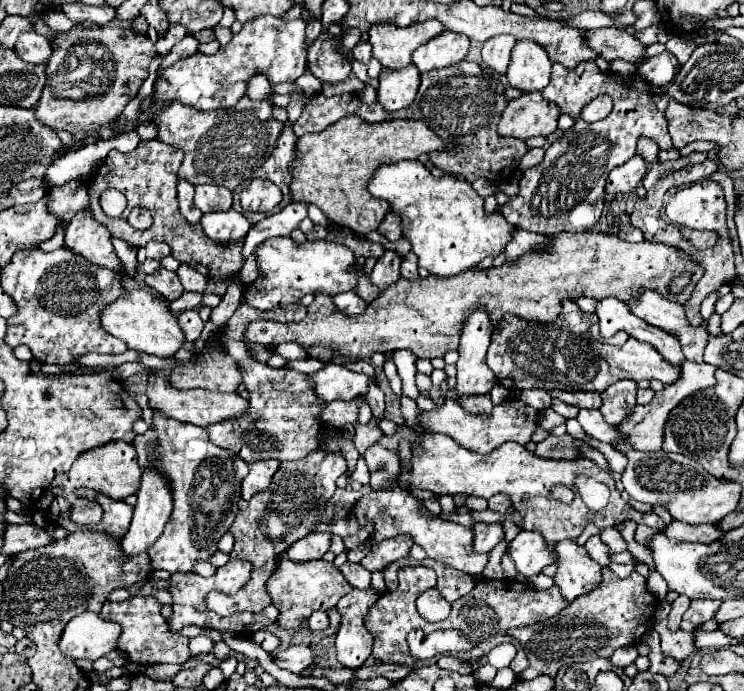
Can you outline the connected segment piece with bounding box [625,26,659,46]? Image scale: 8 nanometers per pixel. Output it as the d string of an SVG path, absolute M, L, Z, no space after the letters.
M651 26L651 28L645 28L641 32L637 32L635 28L625 28L629 34L633 34L635 38L639 38L641 44L649 46L649 44L655 44L657 42L657 34L659 34L659 26Z

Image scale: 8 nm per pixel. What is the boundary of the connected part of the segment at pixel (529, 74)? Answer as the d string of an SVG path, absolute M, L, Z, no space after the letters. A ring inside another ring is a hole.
M519 40L511 50L511 62L507 70L509 84L523 92L543 90L549 82L551 60L545 48L533 40Z

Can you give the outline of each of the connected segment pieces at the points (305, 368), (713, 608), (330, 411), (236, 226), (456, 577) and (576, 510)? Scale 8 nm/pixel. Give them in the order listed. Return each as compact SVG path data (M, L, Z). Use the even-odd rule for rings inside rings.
M307 356L307 358L301 358L301 360L291 360L291 362L287 362L289 369L301 370L301 372L305 372L305 374L319 372L319 370L321 370L325 364L327 364L327 362L323 362L323 360L317 360L317 358L311 358L311 356Z
M693 600L683 618L693 622L695 626L701 626L703 622L707 622L715 616L719 606L721 606L721 600Z
M361 396L361 398L349 400L349 402L343 402L343 400L329 402L327 408L321 414L321 422L331 424L331 426L337 426L337 428L341 428L347 422L349 424L355 424L357 422L357 416L359 416L359 402L361 400L367 400L367 398Z
M233 208L227 212L203 214L201 226L203 226L203 232L215 242L233 242L237 238L245 238L245 234L251 228L249 220L243 214L235 212Z
M425 558L423 564L429 564L437 572L437 590L445 596L447 602L455 602L455 600L463 598L475 586L475 582L469 574L461 574L459 570L453 570L451 566L445 566L441 562L433 562L429 558Z
M401 426L397 430L397 434L393 436L383 436L379 440L381 446L397 452L397 444L399 438L409 438L411 448L413 448L413 470L405 472L401 470L399 474L399 484L403 488L409 490L409 486L417 486L421 490L431 490L435 494L471 494L471 496L481 496L485 500L489 500L493 494L507 494L511 498L513 508L521 514L521 530L539 530L541 534L545 534L545 538L549 542L561 542L565 538L575 540L587 526L589 520L593 520L597 524L597 528L607 528L607 526L617 526L623 520L635 520L637 524L645 524L651 526L653 530L661 530L663 528L663 520L657 514L643 514L637 512L635 508L631 508L627 502L623 502L619 490L615 488L615 480L611 476L611 472L607 468L597 466L593 460L587 458L577 458L577 460L549 460L549 458L539 458L531 452L527 452L521 444L517 442L505 442L503 446L499 446L497 450L481 456L475 454L471 450L465 450L463 446L459 446L457 442L453 442L453 438L443 436L443 434L423 434L419 446L413 446L417 440L417 434L413 430L409 430L407 426ZM577 476L595 476L595 480L603 482L609 486L611 496L609 496L609 504L599 510L599 512L591 512L585 502L579 498L579 494L575 492L575 498L571 504L563 504L559 500L555 500L551 496L551 488L557 484L565 484L571 486L573 480Z

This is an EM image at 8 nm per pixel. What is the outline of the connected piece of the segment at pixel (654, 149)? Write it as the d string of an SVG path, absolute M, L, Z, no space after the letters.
M639 138L639 140L641 140L641 142L637 142L637 154L645 156L649 164L657 162L657 154L659 154L657 142L653 142L653 140L649 140L649 138Z

